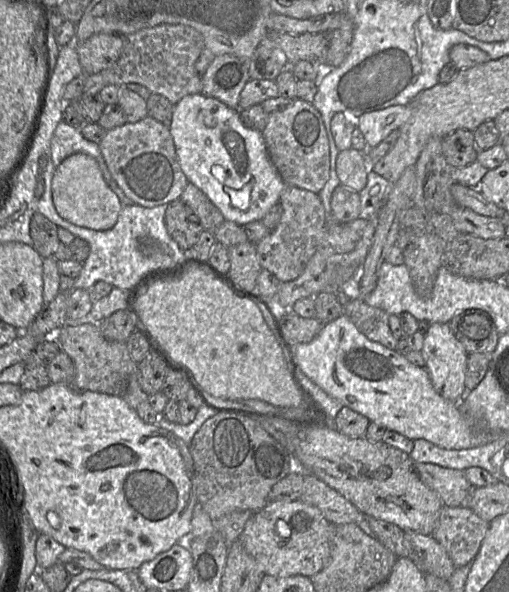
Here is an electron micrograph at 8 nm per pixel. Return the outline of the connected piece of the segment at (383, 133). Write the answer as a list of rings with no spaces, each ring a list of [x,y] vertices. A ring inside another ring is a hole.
[[[393,105],[381,110],[362,114],[354,120],[367,143],[375,147],[392,131],[400,129],[411,115],[409,105]]]

